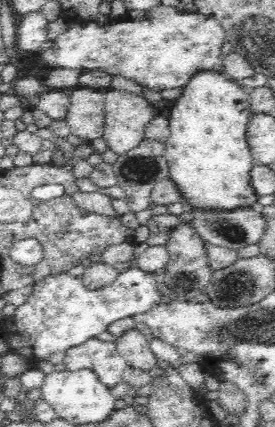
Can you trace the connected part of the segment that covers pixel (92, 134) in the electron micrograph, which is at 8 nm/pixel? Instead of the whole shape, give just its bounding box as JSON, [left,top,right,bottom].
[65,86,105,142]

